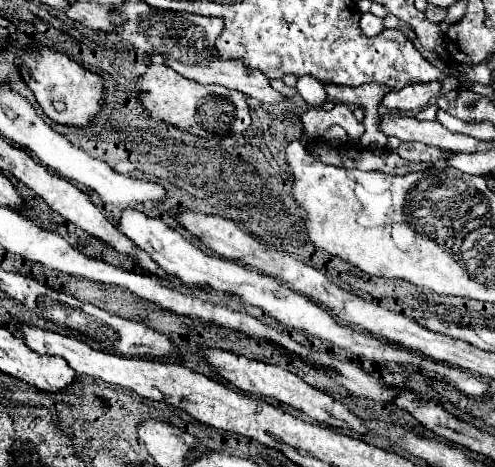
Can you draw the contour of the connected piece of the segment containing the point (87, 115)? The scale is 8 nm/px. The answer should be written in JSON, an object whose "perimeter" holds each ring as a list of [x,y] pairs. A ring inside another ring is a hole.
{"perimeter":[[[31,47],[21,57],[21,75],[25,83],[31,87],[31,91],[35,93],[43,113],[59,125],[87,129],[97,119],[97,115],[105,109],[103,77],[83,69],[63,53],[55,53],[47,47],[41,47],[39,51]]]}

